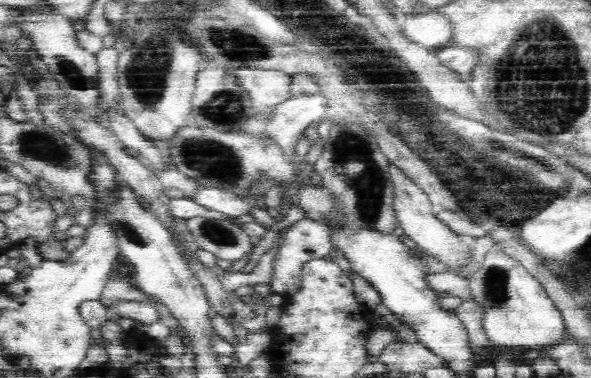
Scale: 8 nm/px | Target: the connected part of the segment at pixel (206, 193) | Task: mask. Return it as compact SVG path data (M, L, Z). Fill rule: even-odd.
M199 186L193 198L208 210L213 210L218 215L231 219L248 215L251 208L249 200L242 200L229 192L222 192L220 189L206 188L205 186Z

